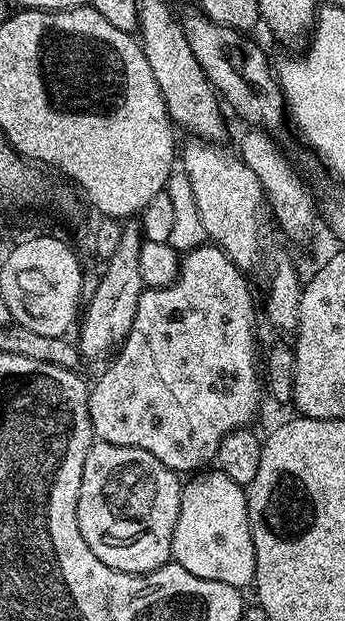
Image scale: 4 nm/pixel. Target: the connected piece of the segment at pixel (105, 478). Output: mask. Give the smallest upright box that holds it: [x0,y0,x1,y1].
[77,440,182,573]

